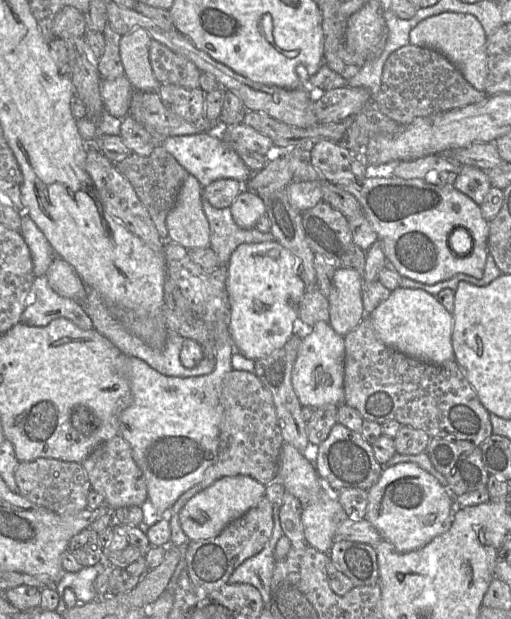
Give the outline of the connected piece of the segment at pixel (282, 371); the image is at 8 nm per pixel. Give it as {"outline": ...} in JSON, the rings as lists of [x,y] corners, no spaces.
{"outline":[[[293,333],[282,348],[273,351],[266,357],[254,360],[254,373],[262,382],[263,386],[272,394],[278,425],[280,427],[284,443],[292,445],[299,452],[304,454],[309,444],[307,423],[302,418],[301,413],[303,406],[300,404],[291,382],[293,366],[297,358],[301,342],[302,339]]]}

